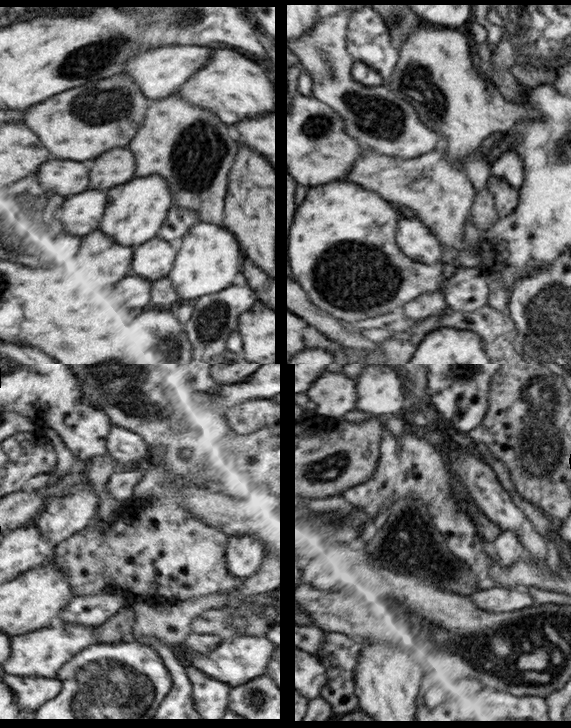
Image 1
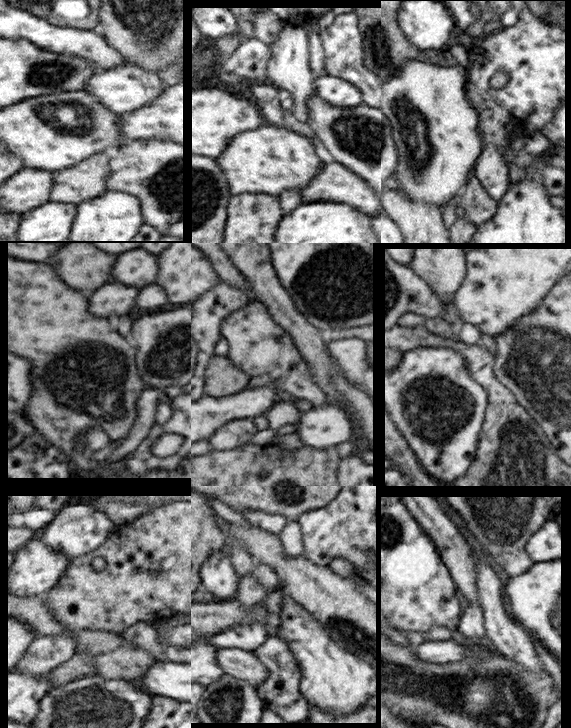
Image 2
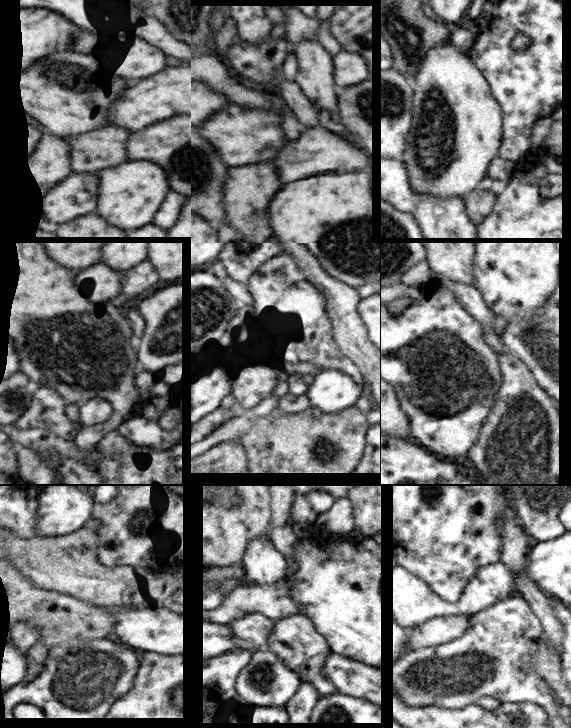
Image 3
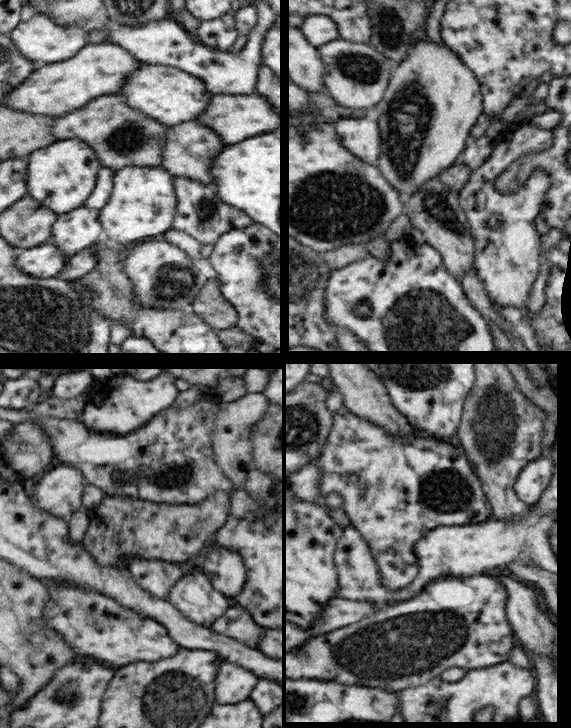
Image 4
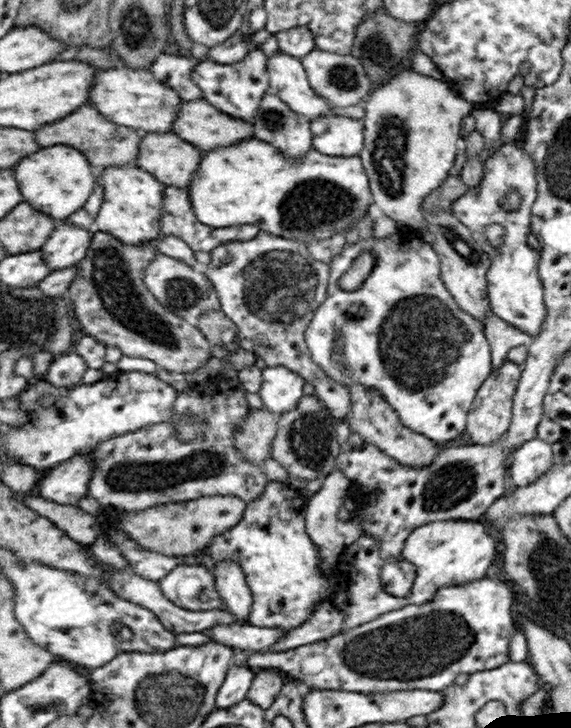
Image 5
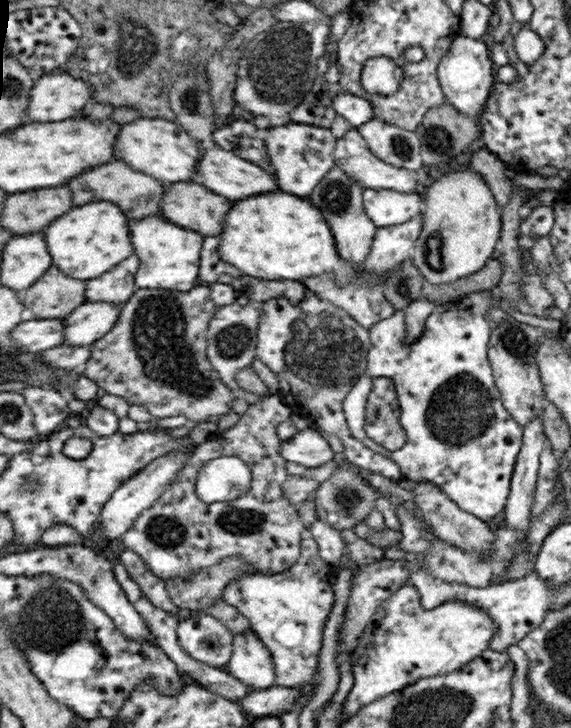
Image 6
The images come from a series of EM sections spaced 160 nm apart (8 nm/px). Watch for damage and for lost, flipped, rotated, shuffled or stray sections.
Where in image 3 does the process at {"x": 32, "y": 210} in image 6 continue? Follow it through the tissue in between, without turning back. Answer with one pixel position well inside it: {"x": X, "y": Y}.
{"x": 97, "y": 152}

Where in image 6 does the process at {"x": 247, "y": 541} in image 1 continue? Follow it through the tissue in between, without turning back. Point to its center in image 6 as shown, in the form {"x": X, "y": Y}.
{"x": 253, "y": 664}

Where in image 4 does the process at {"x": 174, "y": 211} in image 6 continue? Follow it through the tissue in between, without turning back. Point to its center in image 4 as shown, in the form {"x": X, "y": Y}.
{"x": 191, "y": 149}

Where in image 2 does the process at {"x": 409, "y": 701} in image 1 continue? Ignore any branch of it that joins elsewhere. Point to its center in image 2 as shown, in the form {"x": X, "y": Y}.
{"x": 337, "y": 681}

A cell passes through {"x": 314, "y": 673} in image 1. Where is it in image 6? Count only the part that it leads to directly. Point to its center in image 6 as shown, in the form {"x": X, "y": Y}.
{"x": 207, "y": 639}

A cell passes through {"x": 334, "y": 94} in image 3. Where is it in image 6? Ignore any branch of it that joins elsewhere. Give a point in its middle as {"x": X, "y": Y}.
{"x": 352, "y": 156}

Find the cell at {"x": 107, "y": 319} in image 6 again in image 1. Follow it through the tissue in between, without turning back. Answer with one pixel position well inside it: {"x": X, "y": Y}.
{"x": 157, "y": 258}

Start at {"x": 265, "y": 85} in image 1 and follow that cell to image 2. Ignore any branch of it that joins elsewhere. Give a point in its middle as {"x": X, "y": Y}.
{"x": 203, "y": 123}

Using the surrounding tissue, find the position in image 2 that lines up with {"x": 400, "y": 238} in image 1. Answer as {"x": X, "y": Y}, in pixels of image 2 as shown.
{"x": 392, "y": 256}

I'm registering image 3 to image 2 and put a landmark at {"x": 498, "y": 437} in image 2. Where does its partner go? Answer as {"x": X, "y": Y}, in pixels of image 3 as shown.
{"x": 499, "y": 404}

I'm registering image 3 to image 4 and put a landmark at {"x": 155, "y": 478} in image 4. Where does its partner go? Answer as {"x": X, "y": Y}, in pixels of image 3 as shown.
{"x": 207, "y": 491}

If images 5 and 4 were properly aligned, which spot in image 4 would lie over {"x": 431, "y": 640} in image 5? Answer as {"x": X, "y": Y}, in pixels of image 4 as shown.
{"x": 425, "y": 638}

